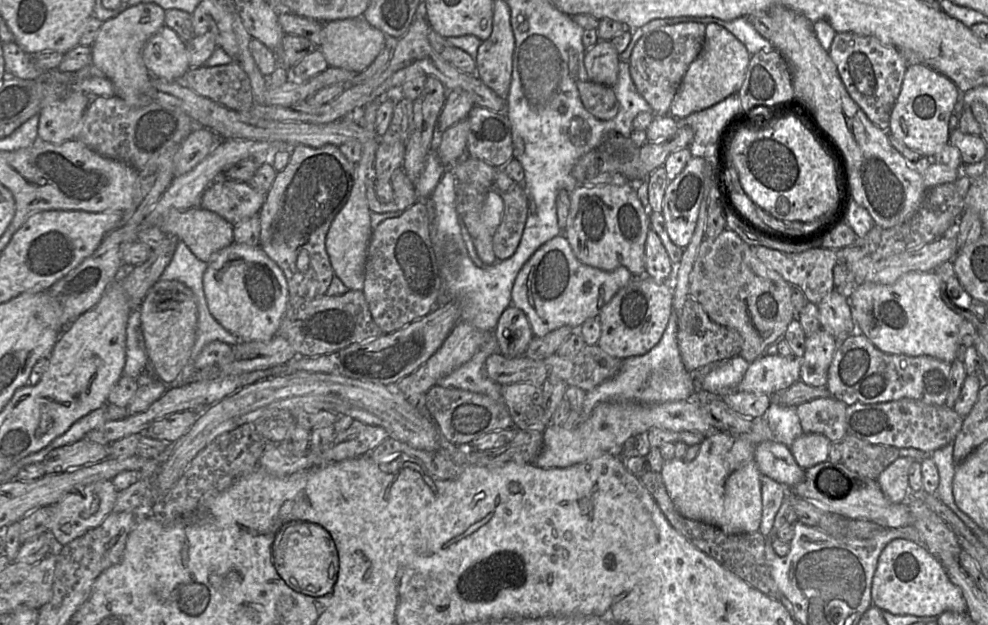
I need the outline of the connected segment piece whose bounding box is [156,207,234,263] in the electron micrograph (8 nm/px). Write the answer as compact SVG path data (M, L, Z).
M200 207L185 211L170 209L156 226L166 235L184 242L205 263L234 242L234 226L218 214Z

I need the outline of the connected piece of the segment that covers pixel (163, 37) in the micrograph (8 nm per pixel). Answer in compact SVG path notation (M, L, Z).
M166 25L151 36L142 49L145 65L153 77L183 81L190 69L185 42Z

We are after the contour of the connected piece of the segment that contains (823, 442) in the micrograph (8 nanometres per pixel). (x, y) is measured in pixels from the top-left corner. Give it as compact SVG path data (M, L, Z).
M803 434L790 446L792 455L797 464L805 470L829 457L831 441L822 434Z

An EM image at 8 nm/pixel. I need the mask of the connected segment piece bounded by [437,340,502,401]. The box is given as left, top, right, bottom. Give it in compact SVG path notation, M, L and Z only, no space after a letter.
M496 341L485 342L468 362L441 378L437 385L484 394L494 401L502 401L502 385L491 381L484 373L485 360L496 351Z

